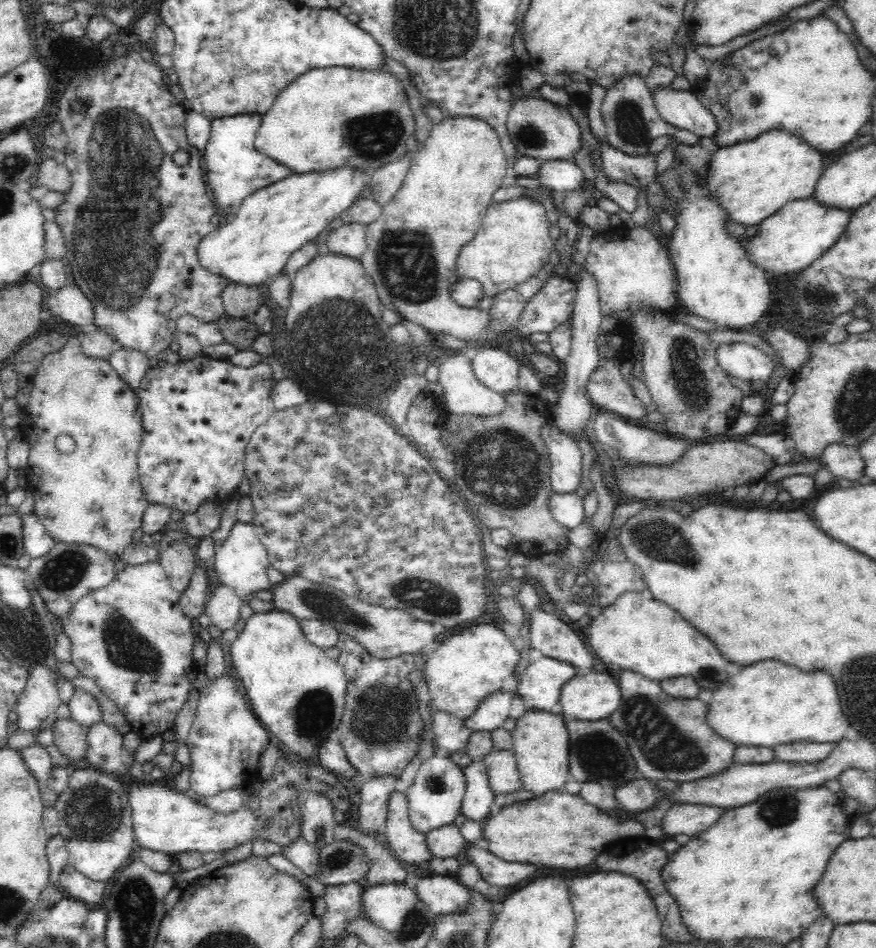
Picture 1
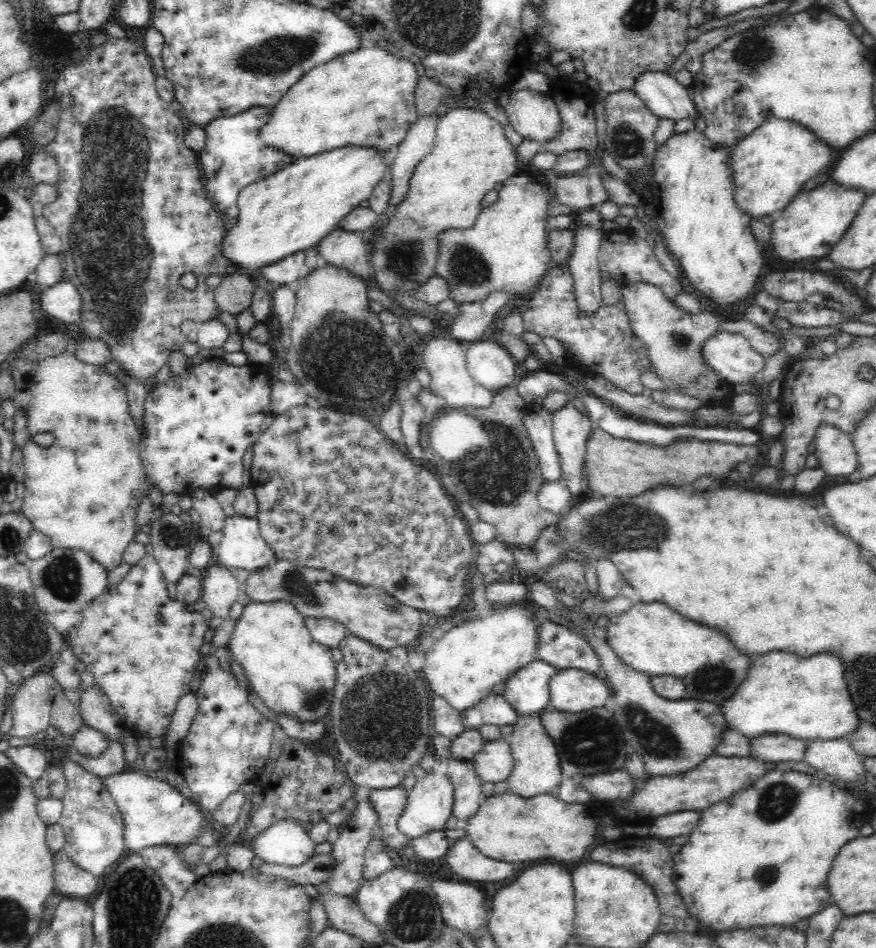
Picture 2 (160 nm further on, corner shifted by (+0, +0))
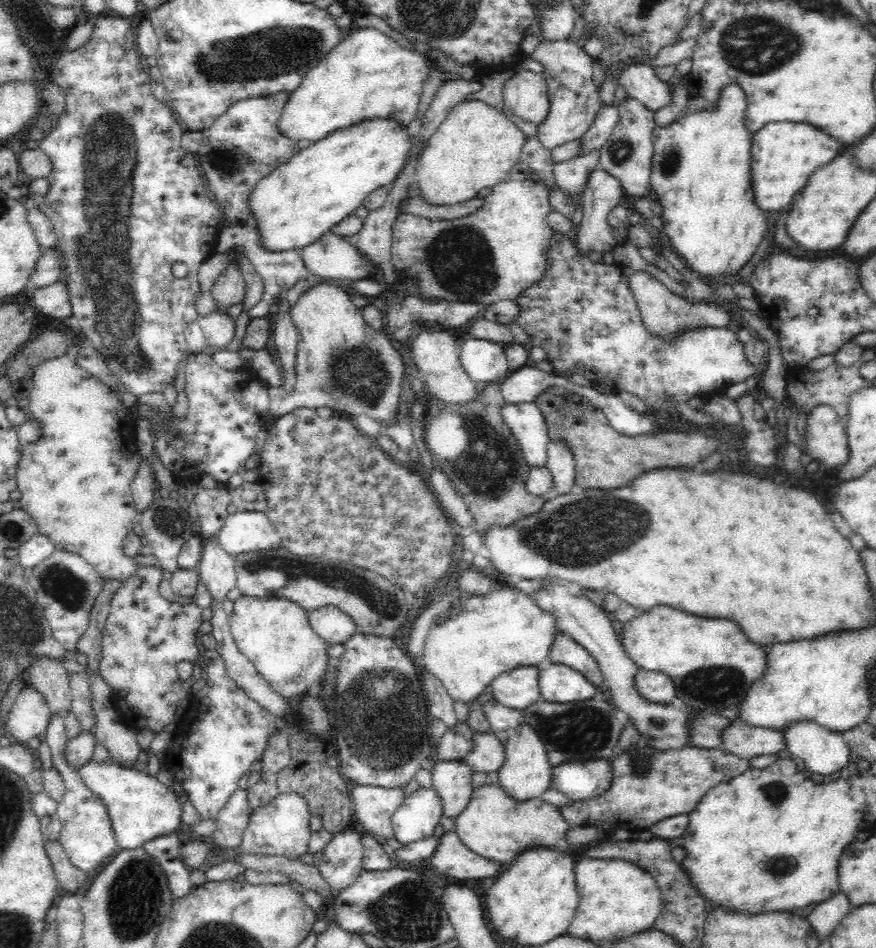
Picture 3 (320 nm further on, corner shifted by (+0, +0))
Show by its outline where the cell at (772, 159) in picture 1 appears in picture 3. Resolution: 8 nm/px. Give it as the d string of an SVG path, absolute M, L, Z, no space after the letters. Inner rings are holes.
M770 122L753 134L751 184L754 201L762 210L779 211L790 206L806 186L810 174L827 165L844 144L816 126L804 122Z

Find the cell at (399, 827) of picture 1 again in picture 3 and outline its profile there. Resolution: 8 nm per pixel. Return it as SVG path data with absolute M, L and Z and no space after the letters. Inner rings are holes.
M367 783L351 784L354 823L377 839L394 838L390 820L405 799L403 788L382 788Z

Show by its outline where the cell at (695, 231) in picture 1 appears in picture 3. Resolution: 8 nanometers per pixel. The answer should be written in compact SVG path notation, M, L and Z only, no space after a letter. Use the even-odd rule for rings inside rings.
M736 83L727 85L719 95L718 101L712 104L711 108L703 108L693 112L694 114L686 114L684 109L681 116L674 118L670 124L658 124L653 131L652 142L652 162L650 172L650 184L654 187L656 195L660 200L663 208L662 222L664 222L664 232L667 234L668 241L673 247L673 251L683 260L683 262L692 271L696 271L704 278L714 276L714 274L734 274L750 260L750 256L754 254L762 239L766 236L771 220L764 215L762 210L754 201L754 189L751 184L751 148L753 143L753 134L746 129L746 107L748 98L746 93L742 91L742 87Z

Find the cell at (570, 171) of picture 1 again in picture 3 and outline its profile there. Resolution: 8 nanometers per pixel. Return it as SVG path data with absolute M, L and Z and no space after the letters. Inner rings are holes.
M617 102L601 104L597 118L581 138L581 150L584 153L597 151L613 134L620 122Z

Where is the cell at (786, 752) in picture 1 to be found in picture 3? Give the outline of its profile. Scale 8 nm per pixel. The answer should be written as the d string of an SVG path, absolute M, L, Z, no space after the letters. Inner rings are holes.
M734 719L720 732L720 748L740 758L754 758L762 754L784 754L782 731L752 726L744 720Z

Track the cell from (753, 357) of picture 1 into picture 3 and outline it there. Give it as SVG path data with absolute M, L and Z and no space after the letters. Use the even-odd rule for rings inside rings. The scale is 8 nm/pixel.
M555 232L552 235L549 257L547 274L514 298L518 303L518 316L514 322L530 337L540 339L540 346L547 353L546 360L551 364L554 374L572 376L581 373L592 384L608 384L618 392L625 390L638 396L647 406L658 408L663 413L677 414L677 403L687 402L700 393L721 393L730 385L744 382L754 372L761 372L760 366L756 367L746 361L744 343L738 341L737 334L728 327L685 328L672 339L662 339L650 333L642 322L640 309L630 290L629 270L616 261L606 264L580 254L570 234Z

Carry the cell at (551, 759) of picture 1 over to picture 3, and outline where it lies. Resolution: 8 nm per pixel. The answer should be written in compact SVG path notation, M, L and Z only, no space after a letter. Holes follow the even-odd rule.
M521 722L515 729L506 729L507 741L504 745L504 764L496 770L498 784L506 795L517 801L527 801L540 797L542 792L550 788L552 782L551 766L548 763L548 755L544 749L544 743L538 733L530 725Z

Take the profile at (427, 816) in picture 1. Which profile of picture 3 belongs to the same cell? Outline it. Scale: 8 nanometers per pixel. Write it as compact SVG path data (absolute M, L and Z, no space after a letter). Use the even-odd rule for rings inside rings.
M432 787L416 789L405 797L392 816L394 838L402 846L432 837L434 827L443 817L442 801Z

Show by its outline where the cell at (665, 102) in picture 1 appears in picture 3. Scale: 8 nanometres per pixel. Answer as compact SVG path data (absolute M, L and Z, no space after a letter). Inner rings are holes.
M633 63L619 75L620 85L629 97L638 100L650 110L658 110L671 102L671 86L658 81L653 68Z

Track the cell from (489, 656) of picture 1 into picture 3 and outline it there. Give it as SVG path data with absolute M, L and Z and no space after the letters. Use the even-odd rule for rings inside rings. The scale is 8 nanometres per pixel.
M507 585L456 603L462 609L460 614L433 624L423 648L424 666L442 681L453 700L468 704L500 674L549 662L558 622L552 612L541 610L528 594Z

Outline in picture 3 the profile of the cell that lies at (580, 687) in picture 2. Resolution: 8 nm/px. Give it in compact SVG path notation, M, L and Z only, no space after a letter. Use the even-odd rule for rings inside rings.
M554 662L541 666L538 690L541 698L548 702L576 702L592 698L597 691L582 674Z

